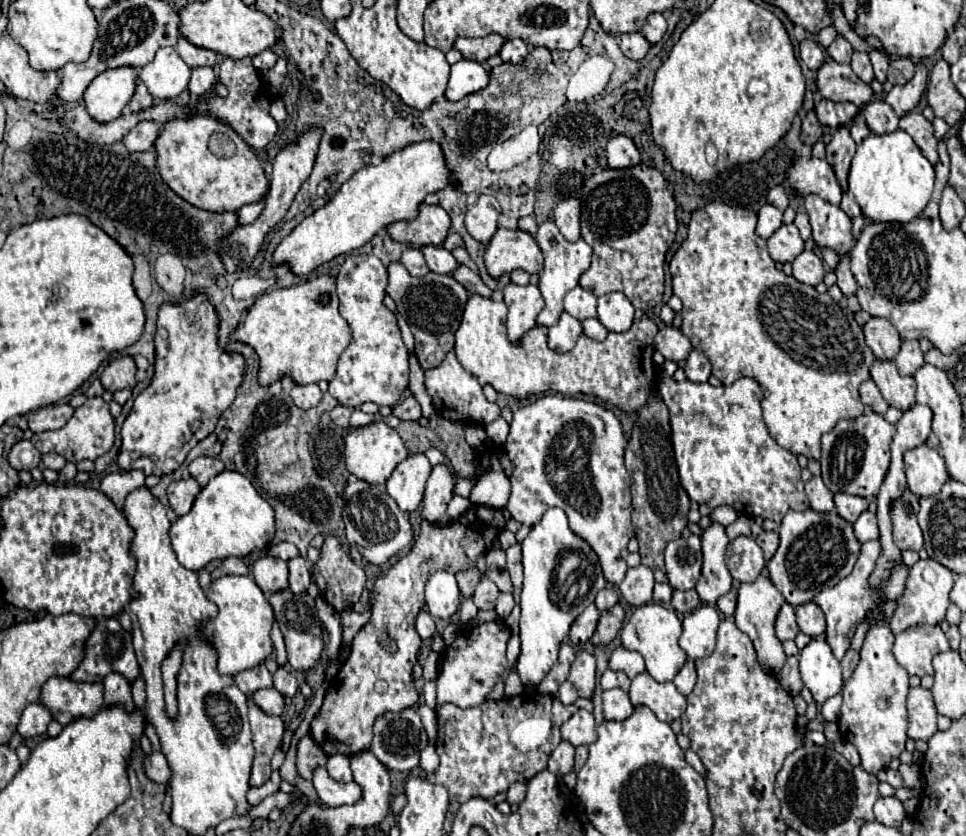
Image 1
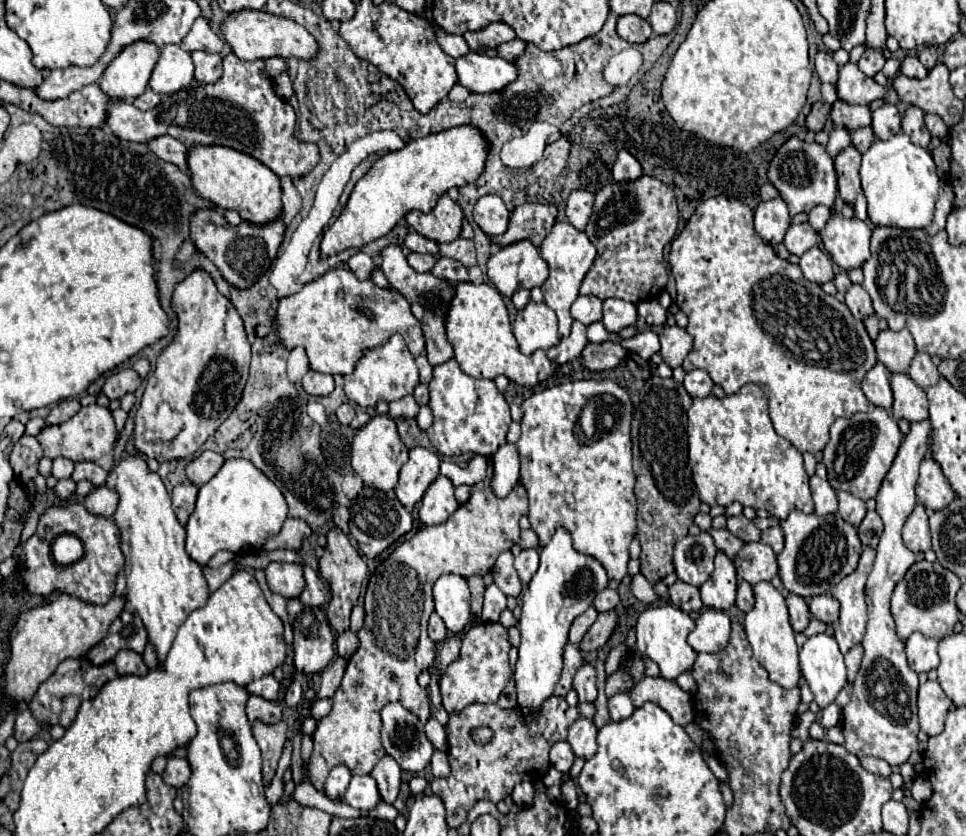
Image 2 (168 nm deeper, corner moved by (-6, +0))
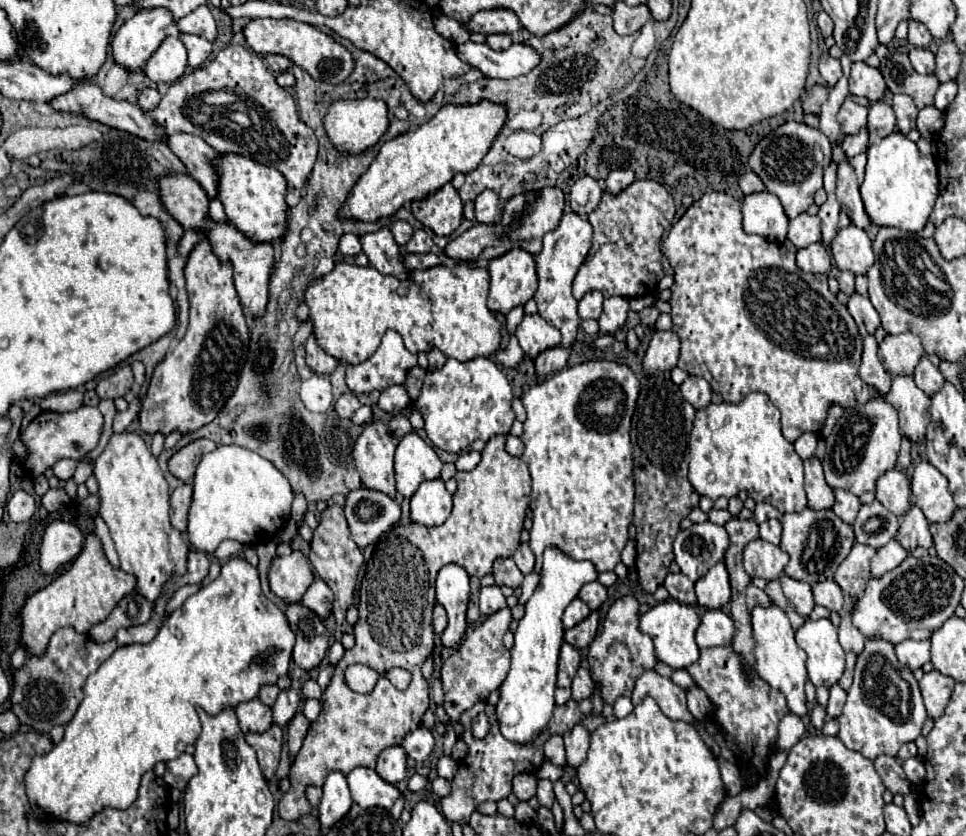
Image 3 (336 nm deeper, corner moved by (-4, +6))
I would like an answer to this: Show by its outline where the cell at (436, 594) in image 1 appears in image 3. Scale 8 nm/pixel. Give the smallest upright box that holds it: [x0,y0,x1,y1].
[436,565,470,647]

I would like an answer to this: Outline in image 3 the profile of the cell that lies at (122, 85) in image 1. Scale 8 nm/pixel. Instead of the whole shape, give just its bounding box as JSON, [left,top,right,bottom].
[112,9,174,71]

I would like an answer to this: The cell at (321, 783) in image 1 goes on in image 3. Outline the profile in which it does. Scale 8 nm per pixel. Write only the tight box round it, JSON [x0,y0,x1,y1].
[348,767,402,809]

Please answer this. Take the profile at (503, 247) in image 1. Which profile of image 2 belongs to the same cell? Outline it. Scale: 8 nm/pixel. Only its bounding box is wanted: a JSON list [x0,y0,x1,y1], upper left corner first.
[488,241,548,297]

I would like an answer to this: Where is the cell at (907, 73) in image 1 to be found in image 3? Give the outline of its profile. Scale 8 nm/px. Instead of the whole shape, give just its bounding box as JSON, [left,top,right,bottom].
[908,49,936,73]

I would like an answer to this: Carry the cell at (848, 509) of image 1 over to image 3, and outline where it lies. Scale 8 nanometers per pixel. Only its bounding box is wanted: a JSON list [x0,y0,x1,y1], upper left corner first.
[832,489,860,525]

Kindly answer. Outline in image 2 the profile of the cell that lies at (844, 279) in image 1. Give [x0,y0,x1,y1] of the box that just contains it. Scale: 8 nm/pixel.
[846,285,874,319]

